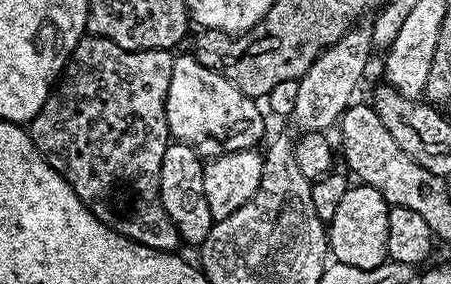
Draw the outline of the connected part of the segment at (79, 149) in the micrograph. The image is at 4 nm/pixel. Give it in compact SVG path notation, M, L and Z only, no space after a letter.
M84 35L71 53L45 107L29 122L29 132L39 154L73 187L73 191L113 231L162 253L180 248L179 232L159 198L161 159L169 144L165 103L175 57L169 49L133 51L117 47L104 37Z

